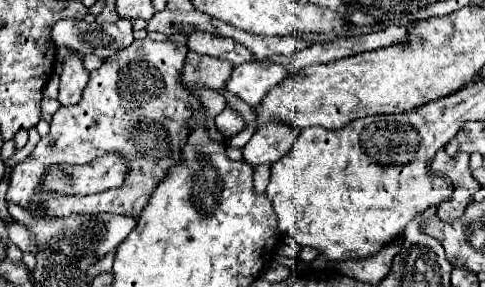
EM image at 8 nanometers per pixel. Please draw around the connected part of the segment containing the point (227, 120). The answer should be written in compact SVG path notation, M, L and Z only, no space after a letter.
M225 107L225 109L215 117L215 125L217 125L217 129L219 129L225 137L231 137L231 135L239 133L239 131L245 127L245 121L243 121L243 117L241 117L235 109Z

